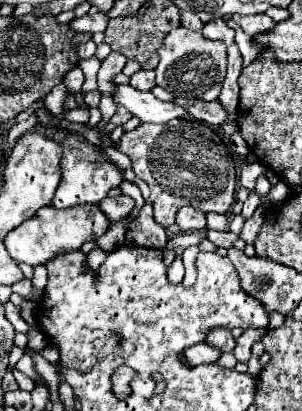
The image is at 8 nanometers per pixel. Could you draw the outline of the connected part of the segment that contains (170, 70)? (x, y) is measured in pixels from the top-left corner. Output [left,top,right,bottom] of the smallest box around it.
[155,26,227,100]

